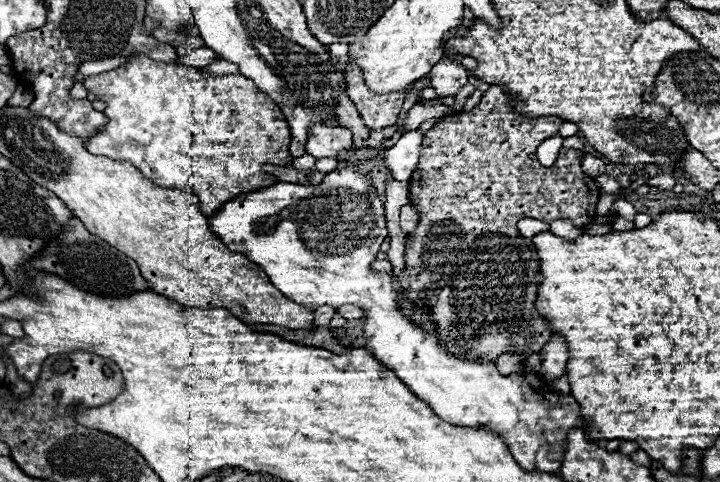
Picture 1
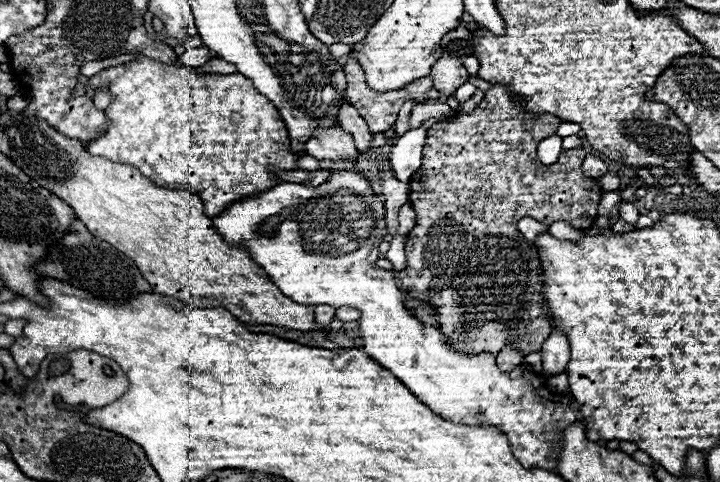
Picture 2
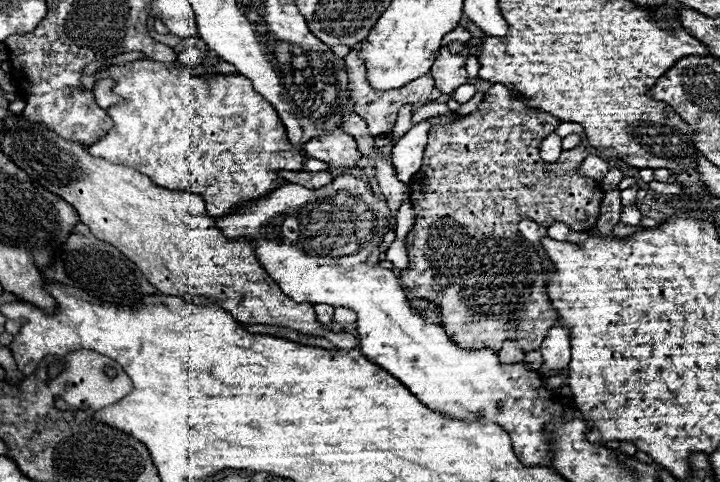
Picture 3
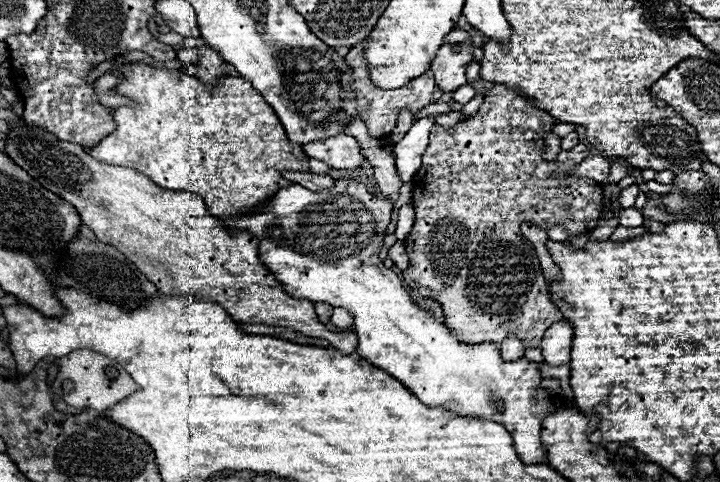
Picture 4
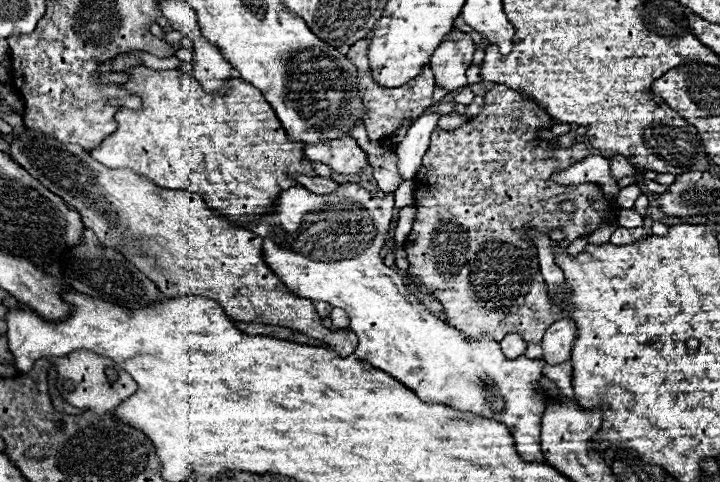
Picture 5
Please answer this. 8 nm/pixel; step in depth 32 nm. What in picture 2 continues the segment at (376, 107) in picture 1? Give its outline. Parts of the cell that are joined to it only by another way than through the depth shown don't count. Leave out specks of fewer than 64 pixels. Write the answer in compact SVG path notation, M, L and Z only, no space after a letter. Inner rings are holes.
M352 54L348 56L348 62L346 62L346 66L344 66L344 72L346 72L346 80L348 80L346 98L356 106L358 114L366 120L370 132L384 132L384 130L392 128L392 126L396 124L396 116L398 116L398 112L400 112L400 106L402 106L408 98L412 98L414 104L424 102L424 100L426 100L426 90L432 88L432 78L430 78L430 76L424 76L424 78L414 80L412 84L408 84L408 86L402 88L402 90L392 90L392 92L382 92L382 94L380 94L380 92L374 92L374 90L368 88L366 80L364 80L364 70L360 68L360 64L354 60Z

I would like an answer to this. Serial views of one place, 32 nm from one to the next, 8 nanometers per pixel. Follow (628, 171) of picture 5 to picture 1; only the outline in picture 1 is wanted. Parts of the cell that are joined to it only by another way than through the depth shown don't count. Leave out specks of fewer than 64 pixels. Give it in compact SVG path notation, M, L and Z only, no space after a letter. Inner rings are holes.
M602 174L596 182L598 182L598 186L600 186L600 190L602 190L604 194L618 194L618 190L620 190L620 184L618 184L612 176Z

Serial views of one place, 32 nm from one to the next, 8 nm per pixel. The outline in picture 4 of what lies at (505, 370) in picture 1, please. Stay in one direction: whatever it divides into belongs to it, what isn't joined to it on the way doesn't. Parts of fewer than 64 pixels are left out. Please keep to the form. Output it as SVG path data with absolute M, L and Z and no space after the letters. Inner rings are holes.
M506 338L506 340L502 340L500 354L502 354L504 362L514 362L514 360L524 358L524 346L518 338Z

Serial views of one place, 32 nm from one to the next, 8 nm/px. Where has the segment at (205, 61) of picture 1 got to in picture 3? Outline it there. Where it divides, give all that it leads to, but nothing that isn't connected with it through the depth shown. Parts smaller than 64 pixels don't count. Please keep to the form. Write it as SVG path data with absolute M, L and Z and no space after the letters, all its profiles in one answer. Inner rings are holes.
M186 48L182 54L180 54L180 62L186 64L186 66L200 66L204 62L204 56L206 52L200 50L200 48Z

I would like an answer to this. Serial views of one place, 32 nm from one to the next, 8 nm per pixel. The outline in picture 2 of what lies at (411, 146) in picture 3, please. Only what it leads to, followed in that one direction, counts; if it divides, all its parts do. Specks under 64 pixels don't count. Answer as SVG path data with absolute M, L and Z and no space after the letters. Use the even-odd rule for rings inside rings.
M418 126L402 134L398 142L390 148L388 164L400 182L408 182L410 176L418 170L418 164L422 160L424 140L426 140L426 128Z

